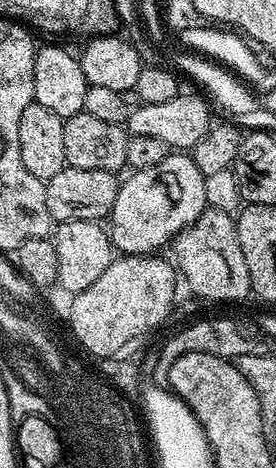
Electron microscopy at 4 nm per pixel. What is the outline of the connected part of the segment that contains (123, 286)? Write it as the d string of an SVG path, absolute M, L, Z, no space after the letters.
M152 254L150 256L129 256L120 255L112 259L111 264L83 292L74 293L75 300L69 308L69 314L74 319L75 331L79 333L81 340L78 347L87 352L92 352L95 358L102 358L113 355L115 351L121 349L126 343L133 342L139 337L146 337L150 328L155 328L171 312L171 307L175 304L175 280L177 284L177 268L170 259L162 260L162 255Z

